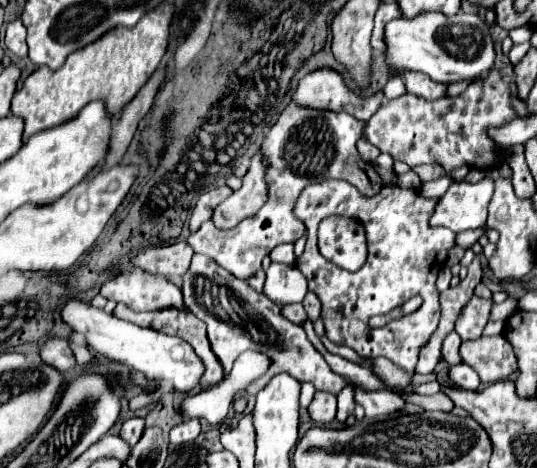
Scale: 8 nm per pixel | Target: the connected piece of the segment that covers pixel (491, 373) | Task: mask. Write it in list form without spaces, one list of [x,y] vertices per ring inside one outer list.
[[[502,333],[476,341],[462,341],[460,357],[480,375],[482,383],[508,379],[518,369],[512,345],[508,345],[508,339]]]

